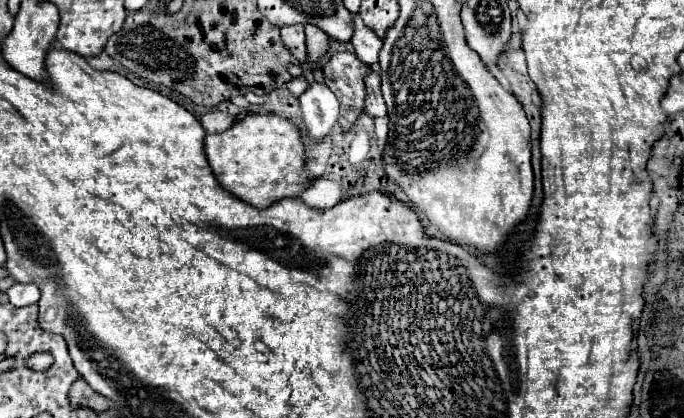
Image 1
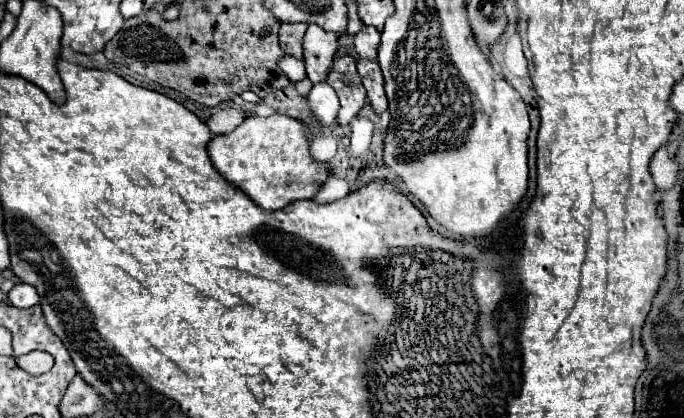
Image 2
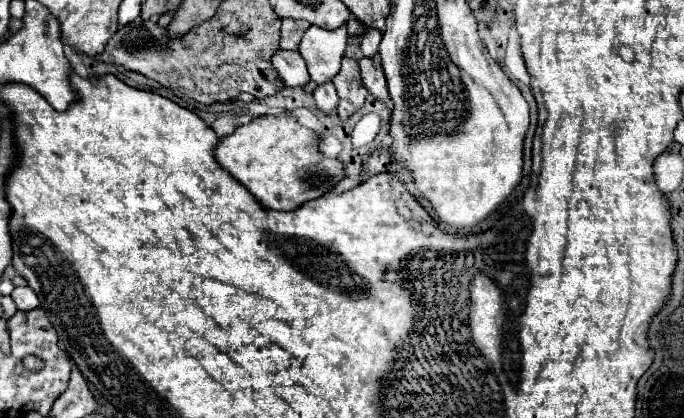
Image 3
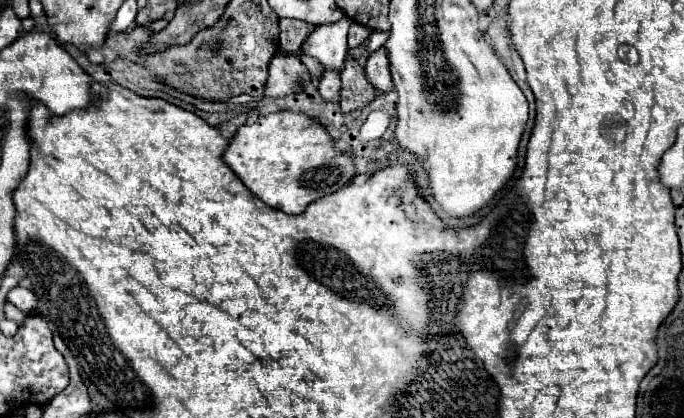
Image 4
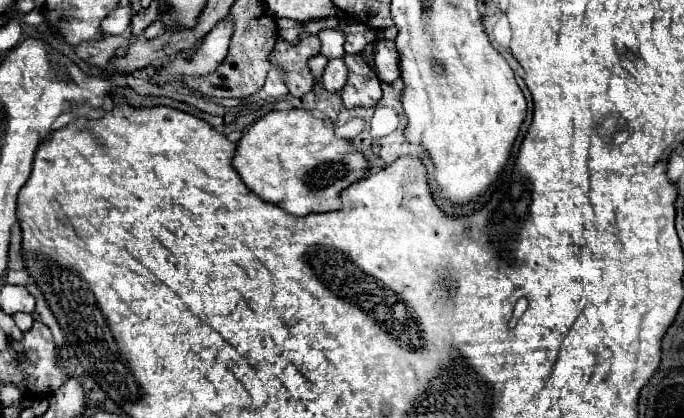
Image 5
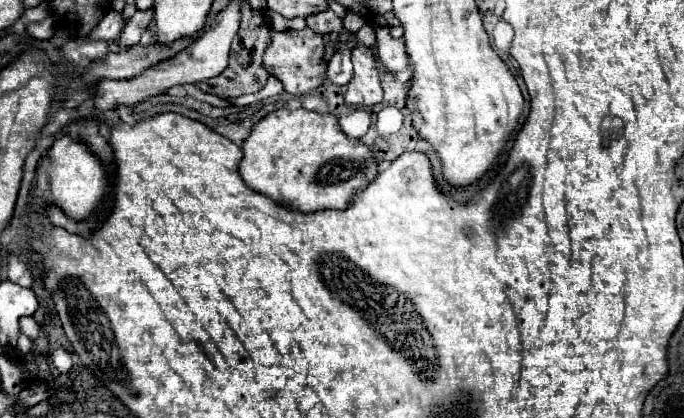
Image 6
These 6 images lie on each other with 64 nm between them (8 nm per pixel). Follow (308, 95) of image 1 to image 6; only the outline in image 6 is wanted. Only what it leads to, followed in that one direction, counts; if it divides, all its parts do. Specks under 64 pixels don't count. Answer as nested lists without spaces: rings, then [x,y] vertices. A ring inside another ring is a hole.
[[[340,34],[340,50],[332,56],[326,68],[326,80],[336,86],[346,86],[352,78],[352,62],[350,62],[350,50],[346,48],[346,36]]]

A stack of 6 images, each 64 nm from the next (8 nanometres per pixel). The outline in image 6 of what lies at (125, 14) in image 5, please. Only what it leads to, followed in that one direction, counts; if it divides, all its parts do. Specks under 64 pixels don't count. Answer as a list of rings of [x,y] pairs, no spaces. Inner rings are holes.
[[[108,10],[104,14],[102,22],[96,26],[96,30],[90,34],[90,40],[118,40],[124,24],[126,24],[126,20],[120,12]]]

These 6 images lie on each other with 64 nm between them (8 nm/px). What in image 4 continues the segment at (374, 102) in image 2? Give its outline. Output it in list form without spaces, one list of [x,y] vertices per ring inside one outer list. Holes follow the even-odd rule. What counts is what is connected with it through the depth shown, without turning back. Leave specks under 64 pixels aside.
[[[384,48],[370,54],[370,58],[366,60],[364,72],[366,72],[366,78],[370,80],[370,84],[374,86],[376,92],[386,94],[386,92],[392,90],[392,78],[390,78],[390,70],[388,70],[388,56],[386,56]]]

